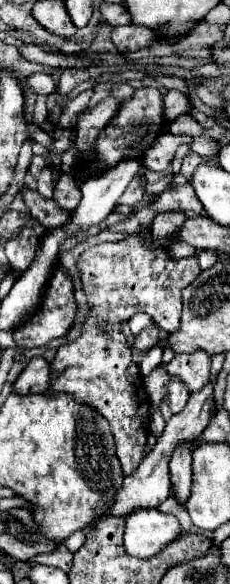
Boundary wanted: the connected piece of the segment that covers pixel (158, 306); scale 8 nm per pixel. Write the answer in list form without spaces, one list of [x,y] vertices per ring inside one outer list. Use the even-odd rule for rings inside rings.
[[[133,233],[121,241],[99,243],[83,251],[77,269],[89,303],[89,315],[81,325],[81,335],[57,349],[51,361],[55,381],[51,381],[49,393],[71,393],[81,403],[95,405],[109,419],[117,457],[123,473],[129,475],[145,457],[151,409],[139,365],[133,361],[133,353],[119,325],[135,313],[147,313],[161,329],[175,333],[181,319],[181,291],[199,275],[199,261],[197,257],[171,259],[167,251],[151,247],[139,233]]]

